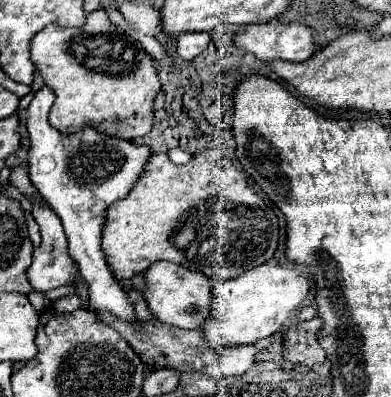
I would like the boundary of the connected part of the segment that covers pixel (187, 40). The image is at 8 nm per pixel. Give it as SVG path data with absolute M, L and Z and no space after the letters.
M182 33L178 37L178 55L182 59L194 59L210 43L210 33Z

